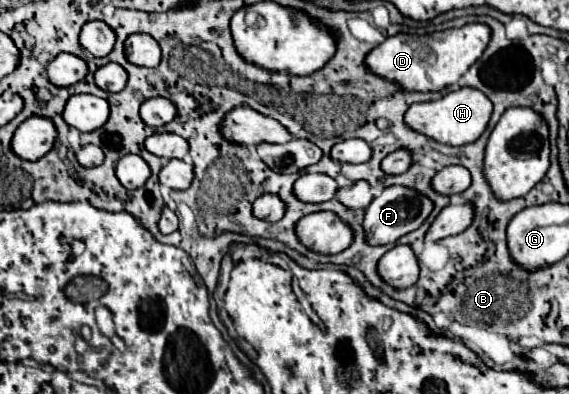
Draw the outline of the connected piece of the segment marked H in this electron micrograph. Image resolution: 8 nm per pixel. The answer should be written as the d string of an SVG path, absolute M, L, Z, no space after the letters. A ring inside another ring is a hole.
M464 87L464 89L458 89L458 91L444 95L438 101L426 101L426 103L410 105L406 115L404 115L404 123L410 129L434 139L436 143L456 147L456 145L466 145L466 143L476 141L484 133L490 115L492 115L490 99L478 89Z

